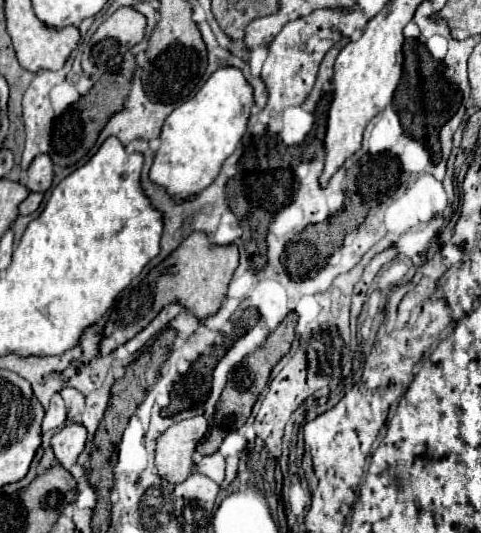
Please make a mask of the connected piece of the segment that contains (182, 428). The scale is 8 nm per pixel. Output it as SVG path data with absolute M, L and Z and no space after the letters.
M194 416L170 426L156 444L156 470L162 480L172 484L184 482L194 468L192 454L198 442L208 432L208 420L204 416Z

